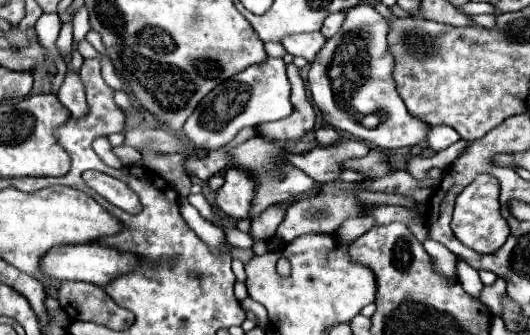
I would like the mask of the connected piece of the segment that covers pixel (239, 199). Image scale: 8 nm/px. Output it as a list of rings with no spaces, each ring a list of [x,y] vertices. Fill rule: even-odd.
[[[232,167],[224,175],[224,185],[216,191],[216,207],[230,219],[248,217],[248,209],[254,197],[254,181],[238,167]]]

